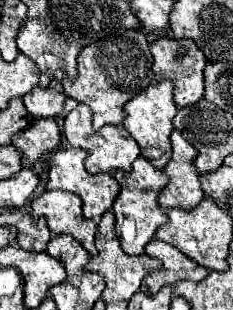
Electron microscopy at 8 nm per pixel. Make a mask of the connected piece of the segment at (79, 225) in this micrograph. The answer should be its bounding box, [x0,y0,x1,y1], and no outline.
[31,190,97,256]

